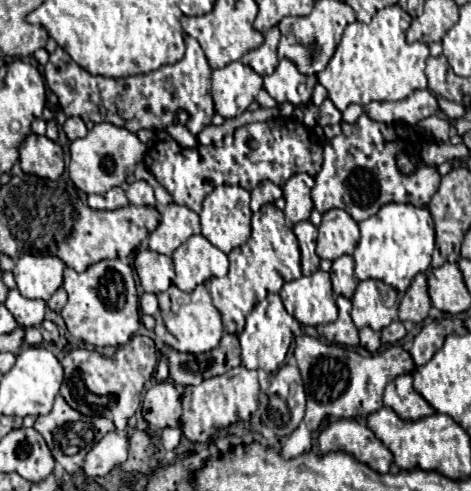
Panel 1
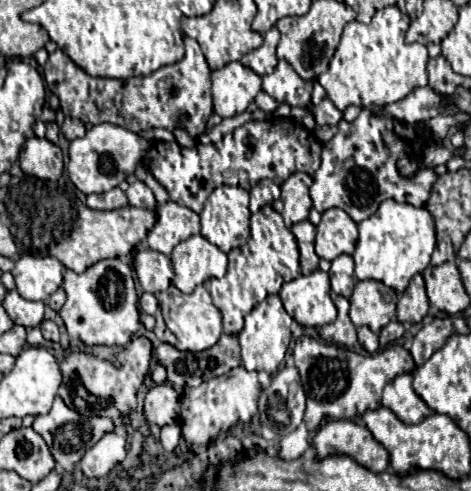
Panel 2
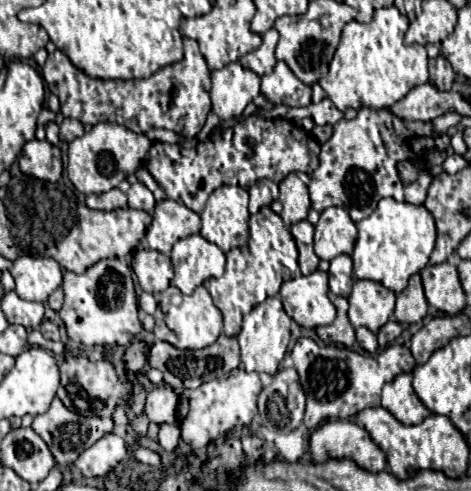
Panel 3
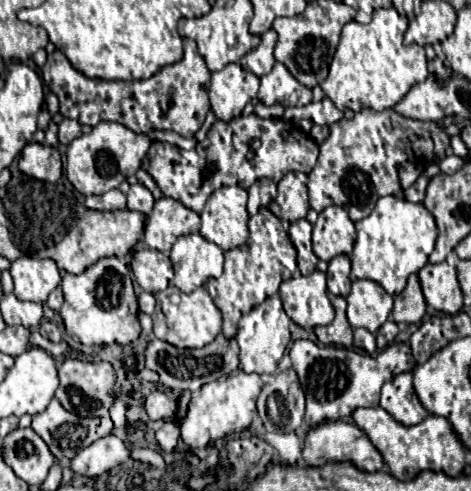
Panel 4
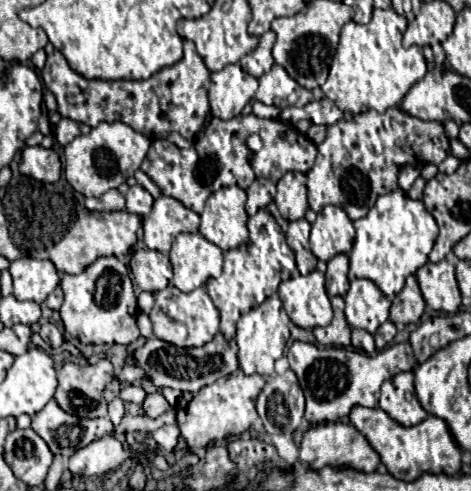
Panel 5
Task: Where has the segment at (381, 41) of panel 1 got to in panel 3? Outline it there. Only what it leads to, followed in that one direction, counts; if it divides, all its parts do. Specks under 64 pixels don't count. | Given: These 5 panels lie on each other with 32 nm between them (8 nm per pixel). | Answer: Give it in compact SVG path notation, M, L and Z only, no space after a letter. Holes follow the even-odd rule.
M396 6L374 12L370 24L356 20L348 22L342 30L338 50L330 62L328 80L322 82L324 92L338 110L352 108L388 108L404 98L414 86L428 82L428 54L420 44L406 46L404 32L408 30L408 16L400 14Z

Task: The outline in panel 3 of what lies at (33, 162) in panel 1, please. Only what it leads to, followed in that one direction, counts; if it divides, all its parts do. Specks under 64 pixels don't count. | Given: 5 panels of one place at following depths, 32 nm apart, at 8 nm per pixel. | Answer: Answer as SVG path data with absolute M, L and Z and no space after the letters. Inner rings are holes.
M30 140L20 154L20 170L40 180L56 182L62 176L62 152L46 140Z

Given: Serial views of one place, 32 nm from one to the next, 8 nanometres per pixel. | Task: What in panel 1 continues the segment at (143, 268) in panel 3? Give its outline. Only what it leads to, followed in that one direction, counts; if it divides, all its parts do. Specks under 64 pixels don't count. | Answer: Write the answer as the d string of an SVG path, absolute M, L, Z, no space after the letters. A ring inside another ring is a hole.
M140 250L136 254L134 262L136 274L140 278L140 284L144 292L160 294L170 288L172 278L174 278L174 264L172 258L152 252L152 250Z

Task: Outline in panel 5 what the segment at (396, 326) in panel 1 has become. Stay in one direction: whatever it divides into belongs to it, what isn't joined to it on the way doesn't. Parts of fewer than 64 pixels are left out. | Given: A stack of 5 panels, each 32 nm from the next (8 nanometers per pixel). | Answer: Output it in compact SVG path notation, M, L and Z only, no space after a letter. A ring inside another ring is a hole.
M390 320L384 322L384 324L378 328L378 332L374 334L374 336L376 336L376 346L378 346L378 350L384 348L386 344L390 344L392 338L396 336L396 332L398 332L398 330L396 330L396 326L394 326Z

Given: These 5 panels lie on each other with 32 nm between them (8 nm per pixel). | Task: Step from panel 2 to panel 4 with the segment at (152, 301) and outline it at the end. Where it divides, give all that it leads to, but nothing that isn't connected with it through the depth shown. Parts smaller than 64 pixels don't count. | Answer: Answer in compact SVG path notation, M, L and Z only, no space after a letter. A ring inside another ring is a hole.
M142 292L138 296L139 311L146 312L146 314L152 314L154 308L156 308L156 298L150 294L150 292Z

